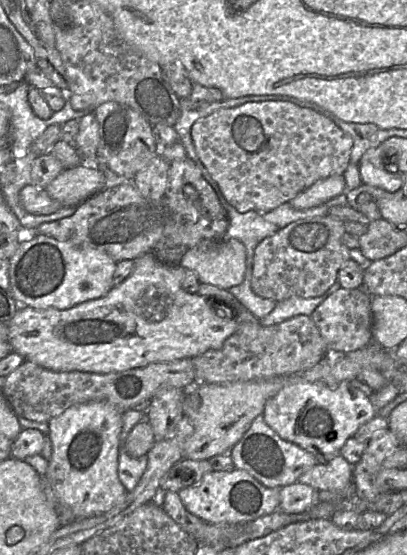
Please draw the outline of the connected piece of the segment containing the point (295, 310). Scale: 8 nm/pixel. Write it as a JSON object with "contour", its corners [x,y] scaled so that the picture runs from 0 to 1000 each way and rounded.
{"contour":[[[823,508],[791,533],[774,537],[715,535],[710,539],[681,544],[676,555],[636,580],[646,587],[668,587],[686,584],[710,573],[730,568],[762,569],[769,560],[813,530],[838,519],[830,508]]]}

